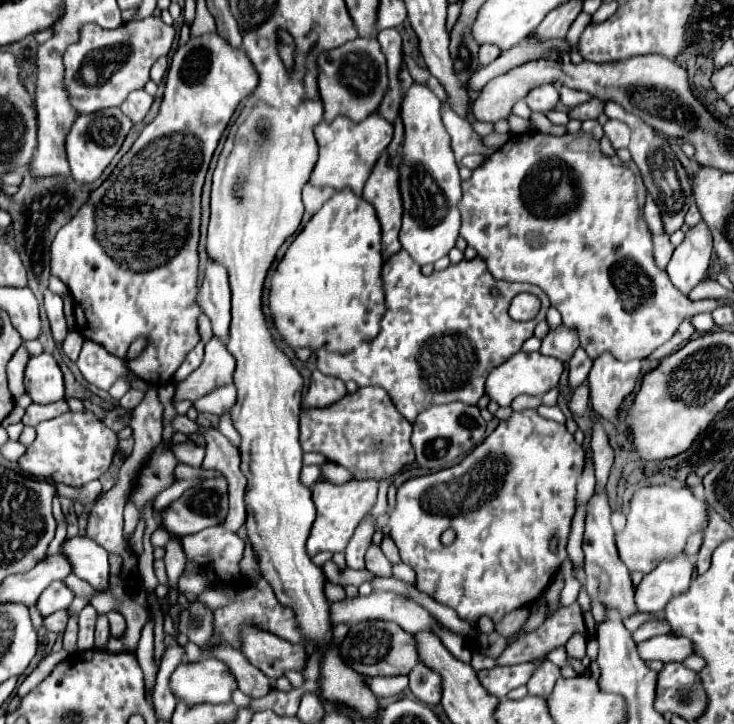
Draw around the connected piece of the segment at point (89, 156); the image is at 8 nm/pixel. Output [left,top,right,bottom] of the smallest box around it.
[65,107,133,183]

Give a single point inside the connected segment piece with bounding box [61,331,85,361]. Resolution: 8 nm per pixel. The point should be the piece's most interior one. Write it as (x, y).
(71, 346)

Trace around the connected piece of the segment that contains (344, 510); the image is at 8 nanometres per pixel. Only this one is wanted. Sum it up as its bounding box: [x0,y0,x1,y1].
[307,479,379,557]

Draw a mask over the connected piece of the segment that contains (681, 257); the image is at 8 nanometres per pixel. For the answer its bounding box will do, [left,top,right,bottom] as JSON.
[667,221,713,295]

